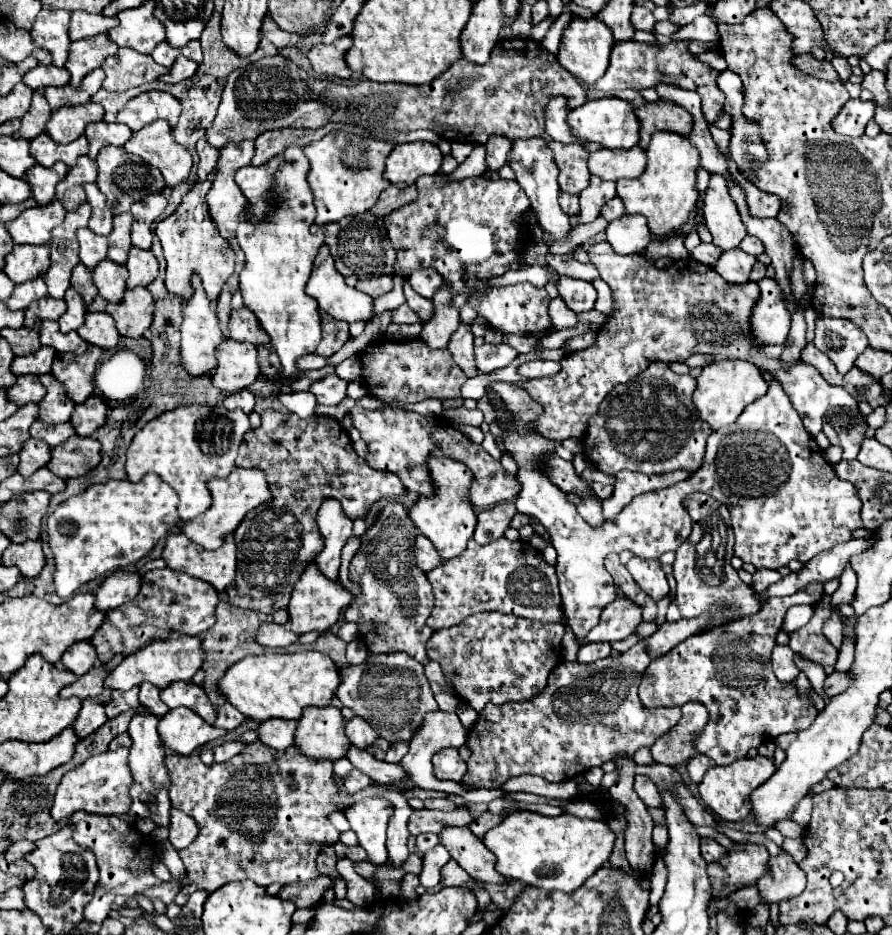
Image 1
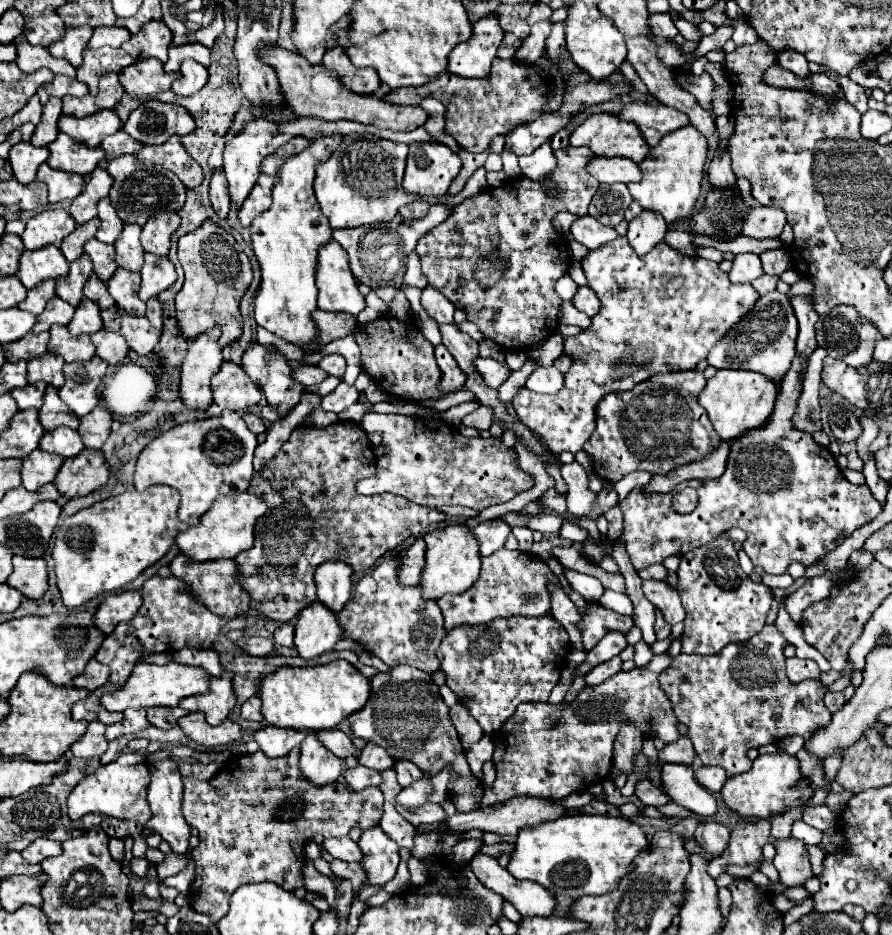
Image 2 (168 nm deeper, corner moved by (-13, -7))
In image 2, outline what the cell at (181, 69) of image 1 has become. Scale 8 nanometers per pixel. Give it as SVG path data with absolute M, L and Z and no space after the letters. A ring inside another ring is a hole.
M185 60L181 66L181 78L175 80L171 90L183 98L193 96L207 84L207 80L209 80L209 72L205 66L199 66L195 60Z

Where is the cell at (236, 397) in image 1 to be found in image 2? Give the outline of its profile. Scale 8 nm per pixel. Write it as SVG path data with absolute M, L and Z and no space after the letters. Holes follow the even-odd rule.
M245 414L243 420L245 420L247 428L249 428L253 434L263 434L263 432L267 430L267 428L265 428L265 422L263 422L259 416L255 416L255 414Z

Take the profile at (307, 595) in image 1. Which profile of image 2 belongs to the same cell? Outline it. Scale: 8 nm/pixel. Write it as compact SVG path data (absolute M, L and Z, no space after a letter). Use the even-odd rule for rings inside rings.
M315 602L299 614L295 626L295 650L303 660L313 660L329 652L341 640L341 634L343 630L339 628L337 616Z

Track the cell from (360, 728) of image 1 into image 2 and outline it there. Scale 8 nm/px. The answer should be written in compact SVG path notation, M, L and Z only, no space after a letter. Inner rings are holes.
M367 742L367 746L363 748L363 752L359 756L359 764L361 766L367 766L371 770L383 772L383 770L393 768L395 766L395 760L383 748L379 748L375 742Z

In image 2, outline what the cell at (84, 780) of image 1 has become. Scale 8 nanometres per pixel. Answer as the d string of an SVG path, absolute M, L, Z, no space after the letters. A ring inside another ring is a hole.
M121 754L115 762L101 766L97 772L83 778L75 790L71 792L67 806L69 806L69 818L79 820L83 814L103 814L111 818L121 820L133 820L137 824L145 824L151 818L151 810L147 804L147 786L151 782L147 762L141 754Z

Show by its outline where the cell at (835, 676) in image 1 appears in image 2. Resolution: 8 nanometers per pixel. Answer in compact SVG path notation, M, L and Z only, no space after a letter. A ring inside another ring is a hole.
M827 692L825 694L825 706L831 714L835 714L839 708L843 708L843 704L845 704L845 698L841 692Z

